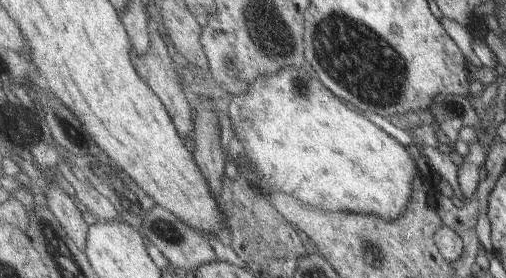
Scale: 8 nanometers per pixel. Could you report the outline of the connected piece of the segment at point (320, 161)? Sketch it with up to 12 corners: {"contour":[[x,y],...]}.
{"contour":[[306,68],[226,104],[273,190],[396,220],[408,147]]}

